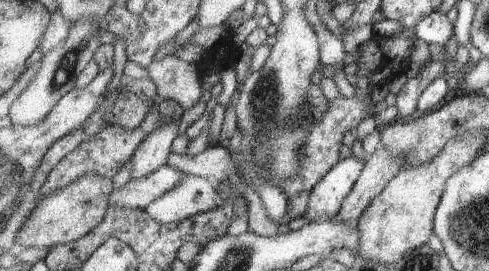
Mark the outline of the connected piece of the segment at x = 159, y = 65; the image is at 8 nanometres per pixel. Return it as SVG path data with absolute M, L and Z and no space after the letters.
M165 56L153 61L147 71L157 85L160 98L176 100L185 111L195 108L201 102L204 88L194 63L175 56Z

